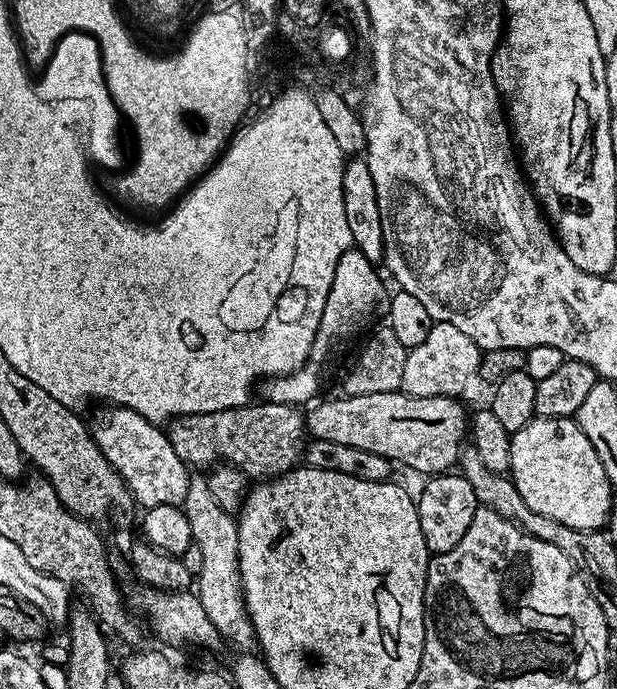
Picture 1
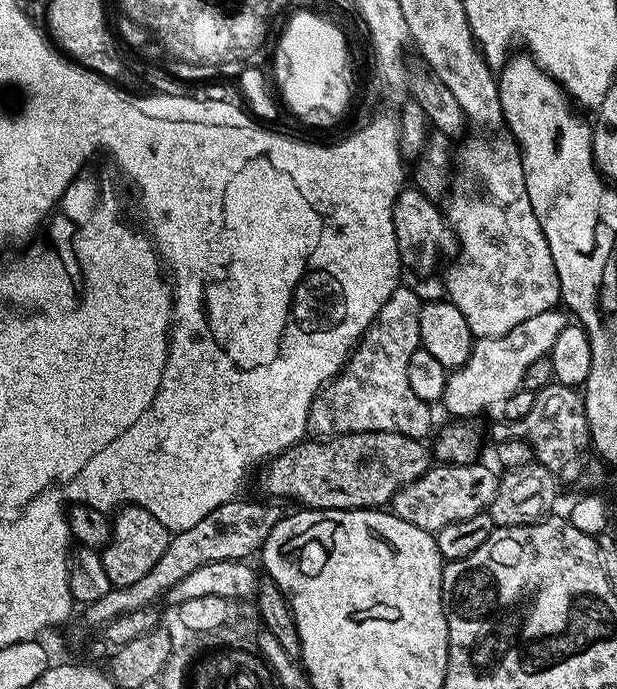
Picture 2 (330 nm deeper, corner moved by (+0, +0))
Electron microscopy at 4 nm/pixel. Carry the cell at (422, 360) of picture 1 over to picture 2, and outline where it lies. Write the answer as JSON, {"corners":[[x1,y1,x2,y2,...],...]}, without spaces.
{"corners":[[553,310,534,314,534,318,526,318,526,322,514,326,514,330,510,330,505,336,495,336,489,340,477,339,472,345,468,361,462,367,449,371,442,401,442,407,452,415,449,417,476,418,472,416,494,407,495,404,496,407,503,405,505,400,521,391,530,362,538,362,538,358,551,353,554,338,562,334,568,323,569,317,563,311]]}

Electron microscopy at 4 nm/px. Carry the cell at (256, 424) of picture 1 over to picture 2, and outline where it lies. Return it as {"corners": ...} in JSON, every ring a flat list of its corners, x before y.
{"corners":[[397,432,308,438,280,453,259,473,260,488,265,492,261,493,280,502,297,500,305,509,383,509,391,505,396,492,426,474,430,467,430,448,426,445]]}

